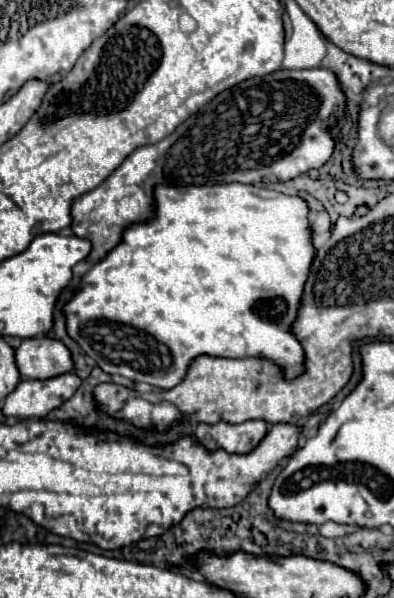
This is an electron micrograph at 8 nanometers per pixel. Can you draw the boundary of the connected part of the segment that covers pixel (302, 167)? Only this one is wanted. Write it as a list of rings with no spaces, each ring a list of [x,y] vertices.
[[[278,69],[264,77],[252,77],[236,87],[222,91],[196,115],[186,119],[178,129],[154,145],[138,147],[126,161],[96,189],[78,197],[72,205],[74,235],[92,243],[88,261],[104,259],[116,245],[122,243],[122,233],[132,223],[144,223],[154,217],[154,187],[156,185],[214,185],[214,183],[250,183],[264,181],[284,183],[310,169],[322,167],[334,153],[332,129],[346,111],[346,95],[342,83],[330,69]]]

